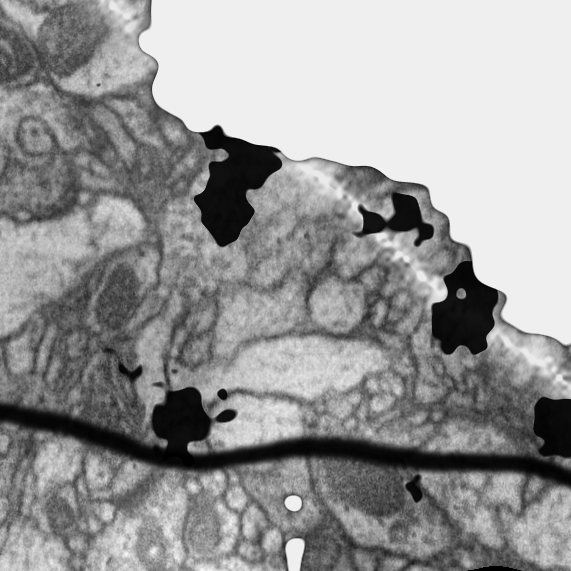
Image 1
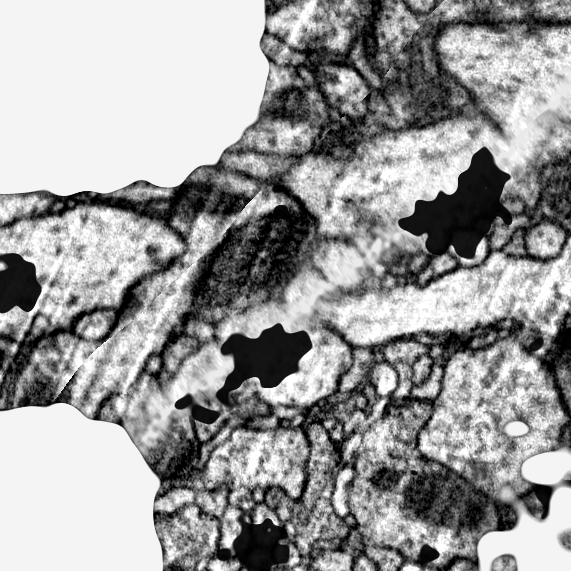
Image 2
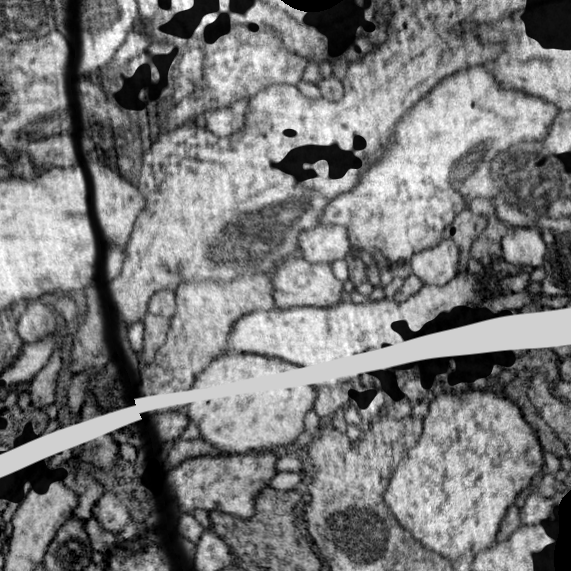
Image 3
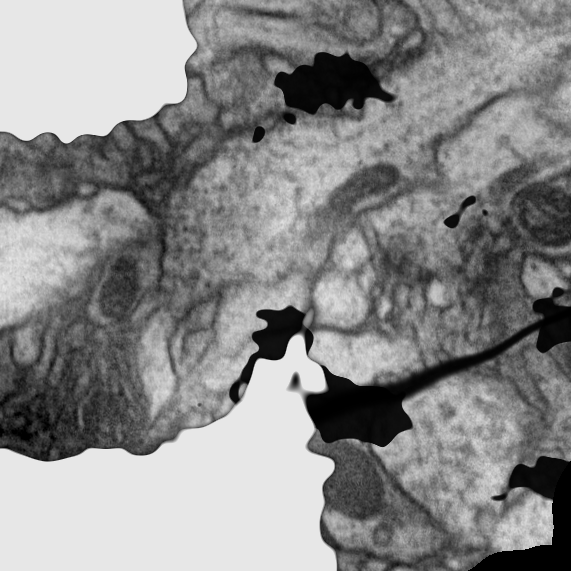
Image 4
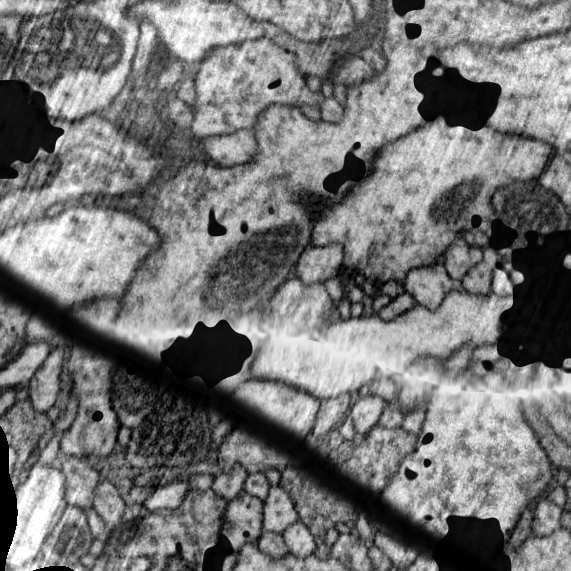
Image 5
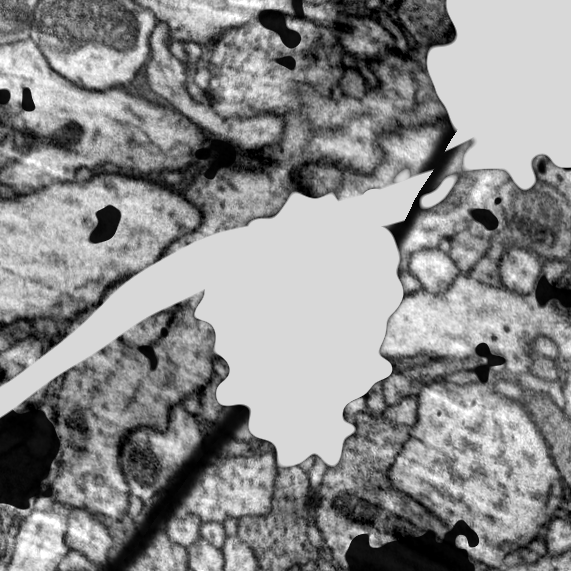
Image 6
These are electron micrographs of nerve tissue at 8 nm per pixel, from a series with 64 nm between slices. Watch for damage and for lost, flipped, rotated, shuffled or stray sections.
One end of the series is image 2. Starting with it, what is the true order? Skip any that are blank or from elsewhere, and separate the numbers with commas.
2, 6, 5, 3, 4, 1

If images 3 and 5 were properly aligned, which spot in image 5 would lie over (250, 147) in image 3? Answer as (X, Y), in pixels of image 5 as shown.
(258, 169)

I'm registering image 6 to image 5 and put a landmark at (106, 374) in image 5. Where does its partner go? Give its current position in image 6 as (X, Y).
(104, 432)

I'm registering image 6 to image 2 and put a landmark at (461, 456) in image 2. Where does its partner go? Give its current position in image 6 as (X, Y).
(445, 496)

